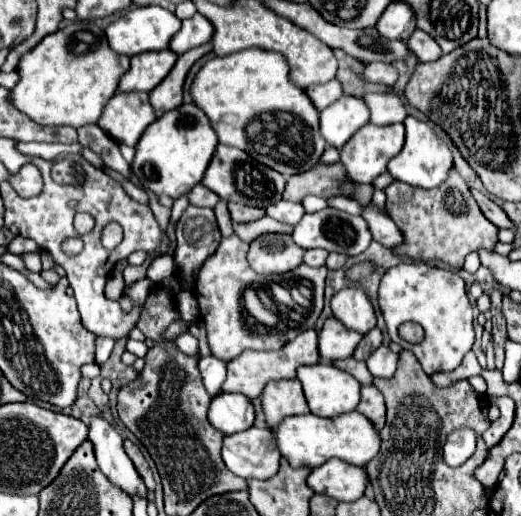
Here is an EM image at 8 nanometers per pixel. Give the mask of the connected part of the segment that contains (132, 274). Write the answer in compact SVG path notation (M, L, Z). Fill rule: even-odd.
M147 258L147 262L145 262L143 266L137 266L137 268L133 268L133 266L127 266L127 268L123 270L125 288L129 288L129 286L131 286L131 284L135 284L137 280L143 280L143 278L145 278L145 272L147 272L147 266L149 266L149 262L151 262L151 258Z

